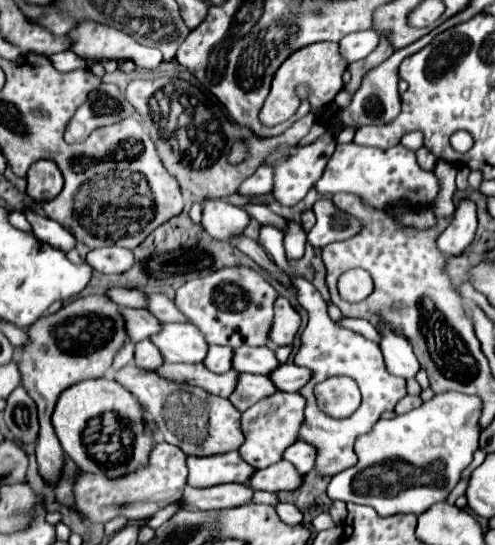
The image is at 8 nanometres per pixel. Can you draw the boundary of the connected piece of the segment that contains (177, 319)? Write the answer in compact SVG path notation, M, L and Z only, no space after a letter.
M150 293L150 313L154 313L162 323L186 323L186 315L178 311L174 299L160 295L160 293Z

